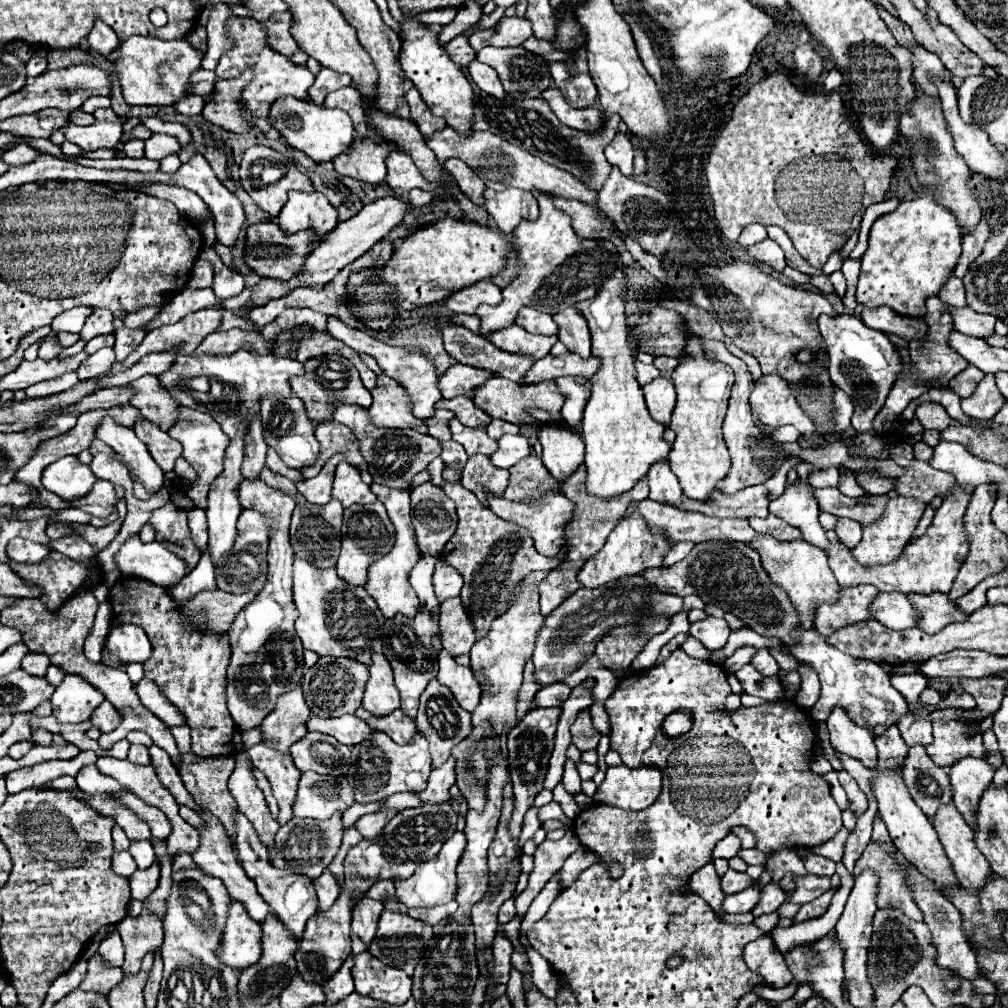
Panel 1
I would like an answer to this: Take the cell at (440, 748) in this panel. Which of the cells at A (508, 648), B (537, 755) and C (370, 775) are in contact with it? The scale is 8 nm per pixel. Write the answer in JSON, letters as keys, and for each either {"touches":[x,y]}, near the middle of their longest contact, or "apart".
{"A":{"touches":[471,720]},"B":"apart","C":{"touches":[428,748]}}

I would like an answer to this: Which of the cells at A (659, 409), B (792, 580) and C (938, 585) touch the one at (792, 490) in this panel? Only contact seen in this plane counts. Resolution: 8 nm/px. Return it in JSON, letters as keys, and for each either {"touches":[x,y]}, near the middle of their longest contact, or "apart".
{"A":"apart","B":{"touches":[813,544]},"C":{"touches":[827,539]}}

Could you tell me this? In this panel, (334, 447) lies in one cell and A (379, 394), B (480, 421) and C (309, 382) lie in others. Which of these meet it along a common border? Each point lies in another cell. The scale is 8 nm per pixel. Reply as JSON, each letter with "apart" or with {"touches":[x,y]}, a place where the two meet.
{"A":"apart","B":"apart","C":{"touches":[323,422]}}

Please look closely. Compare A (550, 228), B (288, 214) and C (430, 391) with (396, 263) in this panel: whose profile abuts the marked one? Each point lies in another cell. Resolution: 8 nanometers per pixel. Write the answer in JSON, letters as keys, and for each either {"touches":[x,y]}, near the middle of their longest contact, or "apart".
{"A":{"touches":[512,242]},"B":"apart","C":"apart"}

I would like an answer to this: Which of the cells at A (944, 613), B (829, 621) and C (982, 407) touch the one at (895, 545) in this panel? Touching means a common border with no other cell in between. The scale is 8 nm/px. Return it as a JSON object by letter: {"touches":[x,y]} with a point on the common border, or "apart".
{"A":"apart","B":"apart","C":"apart"}

